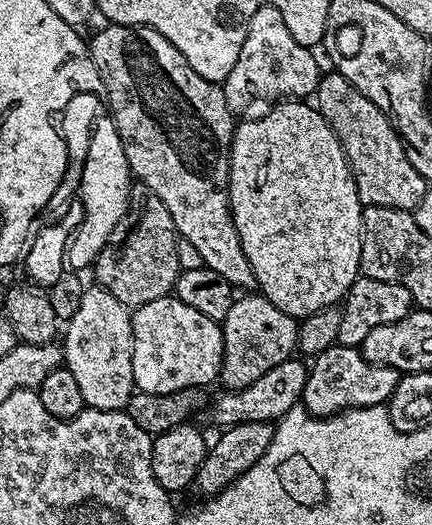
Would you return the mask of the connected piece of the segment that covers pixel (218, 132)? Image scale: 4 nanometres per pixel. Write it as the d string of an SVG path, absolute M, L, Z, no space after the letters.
M106 24L95 34L87 42L89 54L103 80L103 98L109 101L107 114L119 132L120 150L125 153L132 177L167 204L178 235L199 252L206 268L219 272L238 291L252 291L257 281L247 256L243 256L243 244L239 244L239 232L235 232L229 211L229 146L233 143L235 115L225 102L224 89L199 76L174 44L149 26Z

